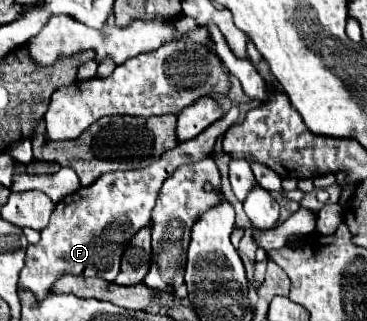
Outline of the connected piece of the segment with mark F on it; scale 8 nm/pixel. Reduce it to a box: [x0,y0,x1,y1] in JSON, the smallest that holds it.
[19,106,239,302]

